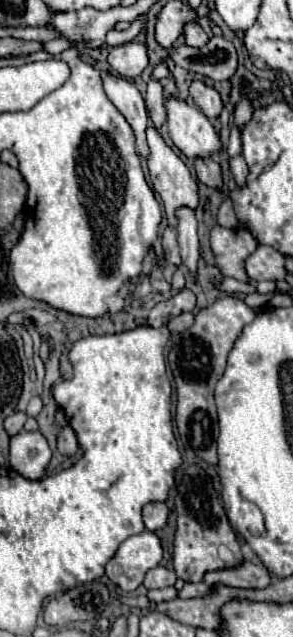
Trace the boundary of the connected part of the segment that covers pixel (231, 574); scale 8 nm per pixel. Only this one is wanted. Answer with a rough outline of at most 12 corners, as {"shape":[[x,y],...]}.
{"shape":[[243,557],[239,567],[209,571],[207,585],[233,587],[269,585],[269,571]]}

